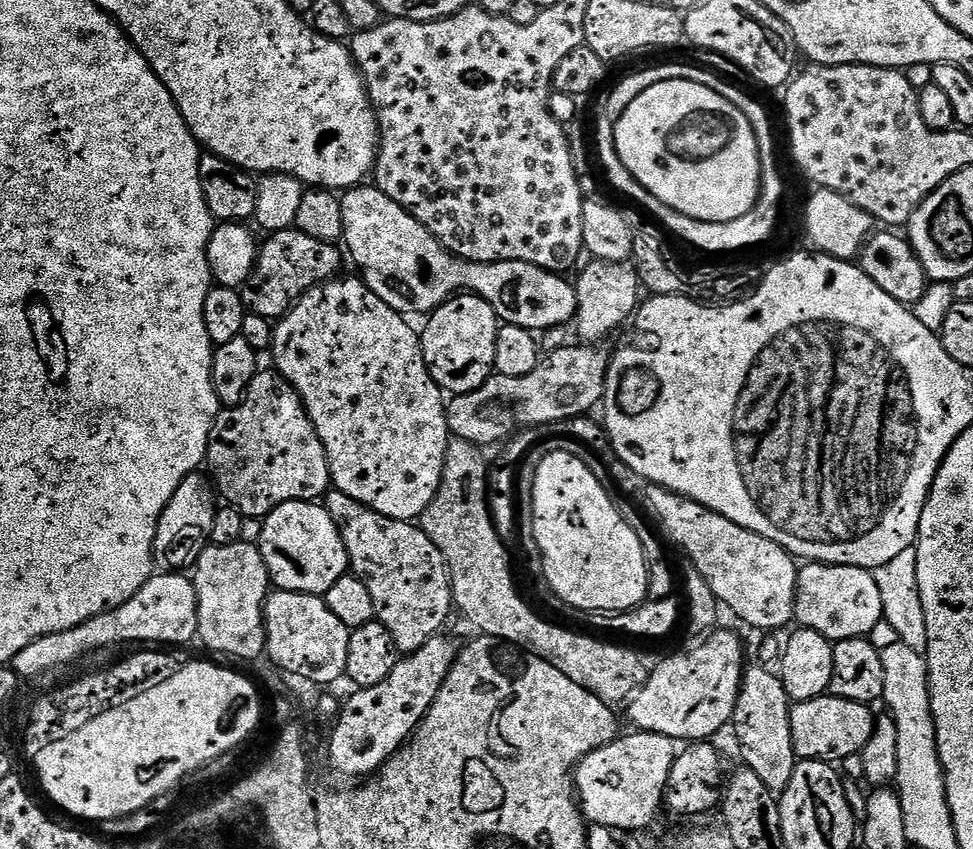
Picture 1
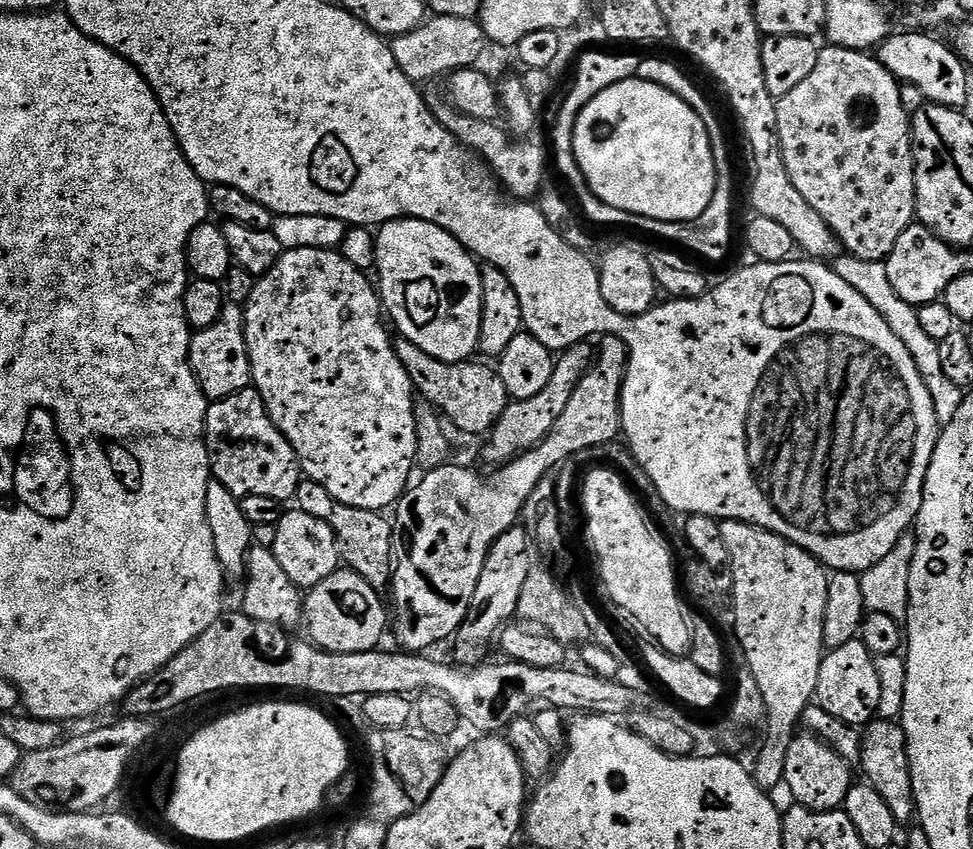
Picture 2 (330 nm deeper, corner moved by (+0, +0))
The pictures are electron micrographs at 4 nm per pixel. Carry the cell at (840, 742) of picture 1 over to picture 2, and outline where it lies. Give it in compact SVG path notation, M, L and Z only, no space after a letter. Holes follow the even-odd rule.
M877 718L863 729L860 738L859 767L864 767L863 779L872 785L878 794L882 794L886 806L890 806L890 814L894 814L897 825L911 825L917 815L916 799L910 778L910 758L908 743L899 723L891 719Z

